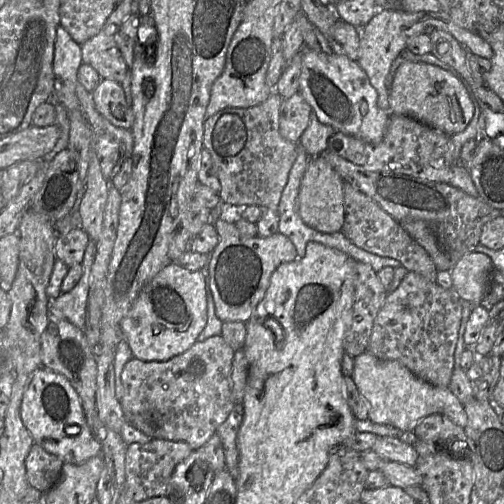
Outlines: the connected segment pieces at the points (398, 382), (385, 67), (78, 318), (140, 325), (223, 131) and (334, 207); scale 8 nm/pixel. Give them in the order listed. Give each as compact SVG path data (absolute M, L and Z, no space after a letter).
M364 352L354 357L352 378L368 406L368 419L374 423L388 425L403 432L413 431L426 416L442 414L465 429L467 414L464 406L447 387L434 386L395 360L381 360Z
M380 8L380 10L364 26L359 28L359 53L357 62L365 71L370 84L378 94L377 105L384 111L389 111L389 89L386 87L386 78L391 65L399 53L407 48L410 38L424 33L426 28L435 28L450 33L463 47L472 54L491 59L493 50L489 43L481 36L458 26L449 15L443 11L409 13L402 9Z
M89 239L82 260L83 274L75 287L56 298L48 298L48 311L54 316L67 320L84 331L90 276L95 260L97 244Z
M171 263L140 291L121 321L121 330L133 358L160 362L186 352L198 341L206 322L207 298L203 272L190 271L178 263Z
M273 91L271 95L268 97L268 99L259 105L249 107L249 108L225 108L217 112L216 114L210 116L209 118L206 118L204 122L203 147L206 148L212 156L215 172L220 181L219 196L221 198L221 201L223 201L225 204L232 205L235 207L257 205L263 209L277 209L278 208L282 191L287 184L290 170L299 152L298 143L296 144L296 143L290 142L286 140L285 138L283 138L280 134L279 119L280 119L280 106L281 106L282 101L283 99L279 95L279 93L277 93L276 91Z
M320 155L310 158L302 177L298 211L304 223L319 232L335 233L341 231L343 227L345 217L343 180Z

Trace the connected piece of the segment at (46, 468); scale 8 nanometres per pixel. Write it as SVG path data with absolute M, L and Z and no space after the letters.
M34 443L25 459L25 466L29 485L45 493L58 481L63 461Z

